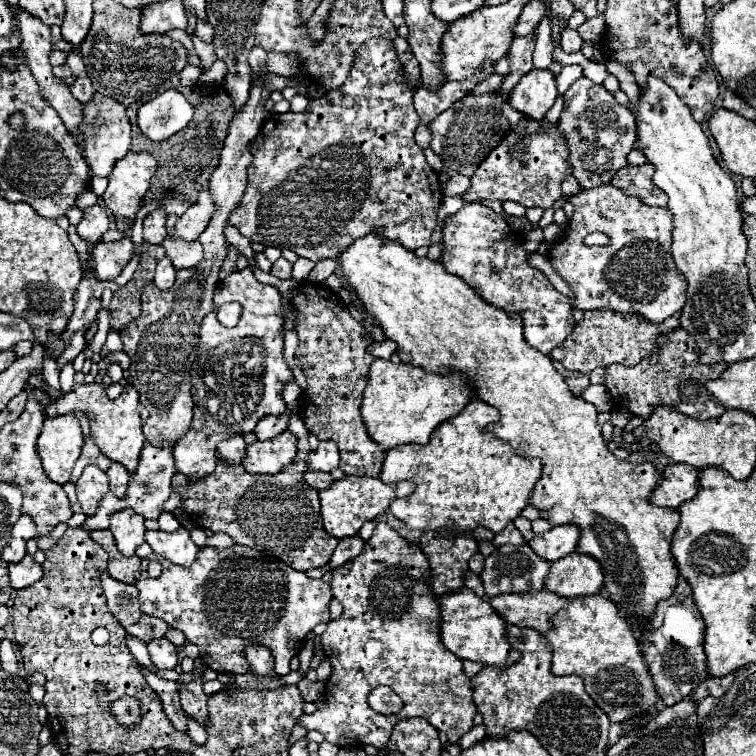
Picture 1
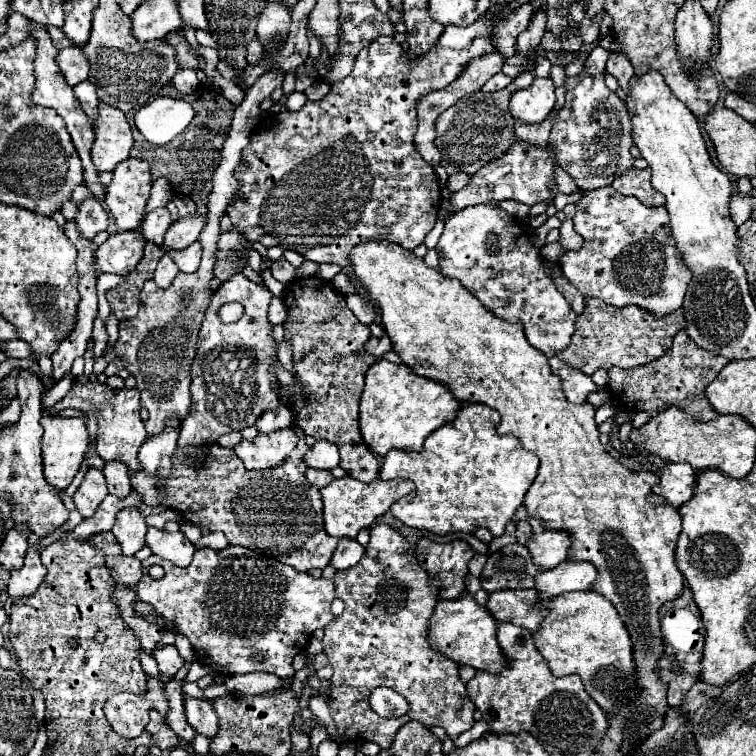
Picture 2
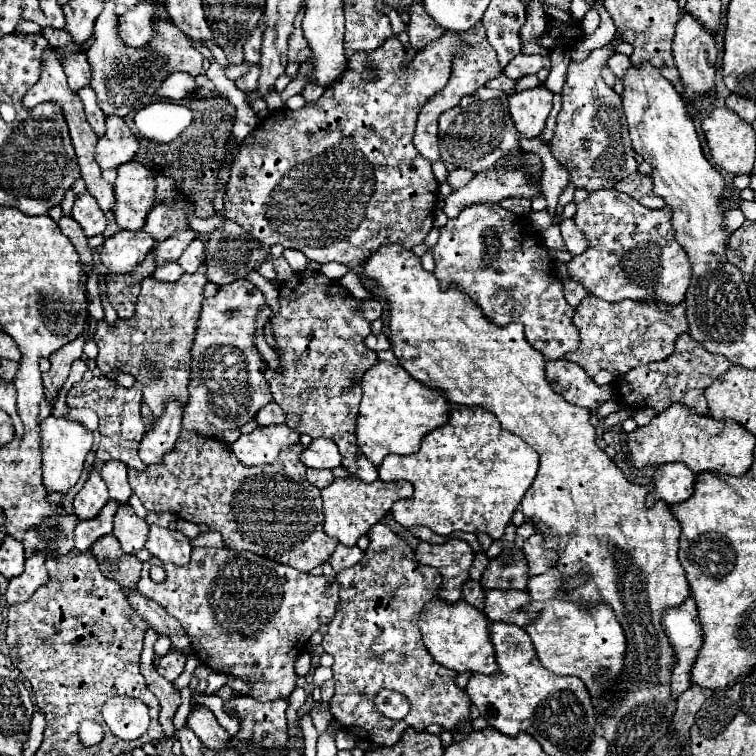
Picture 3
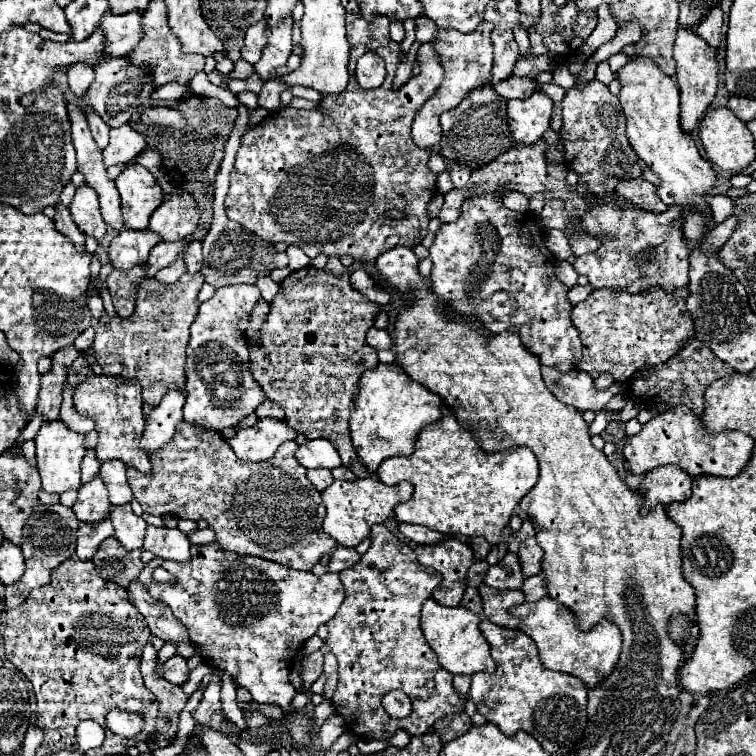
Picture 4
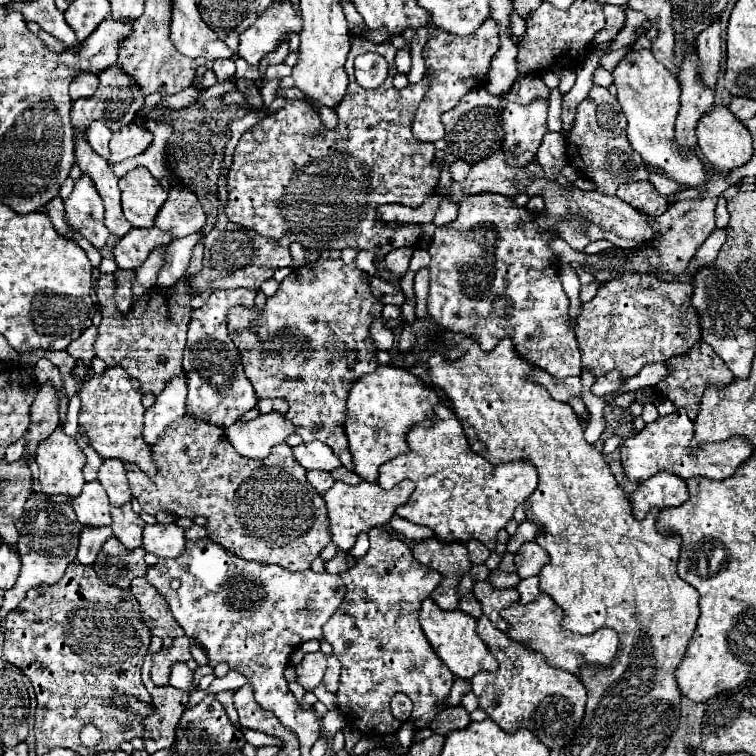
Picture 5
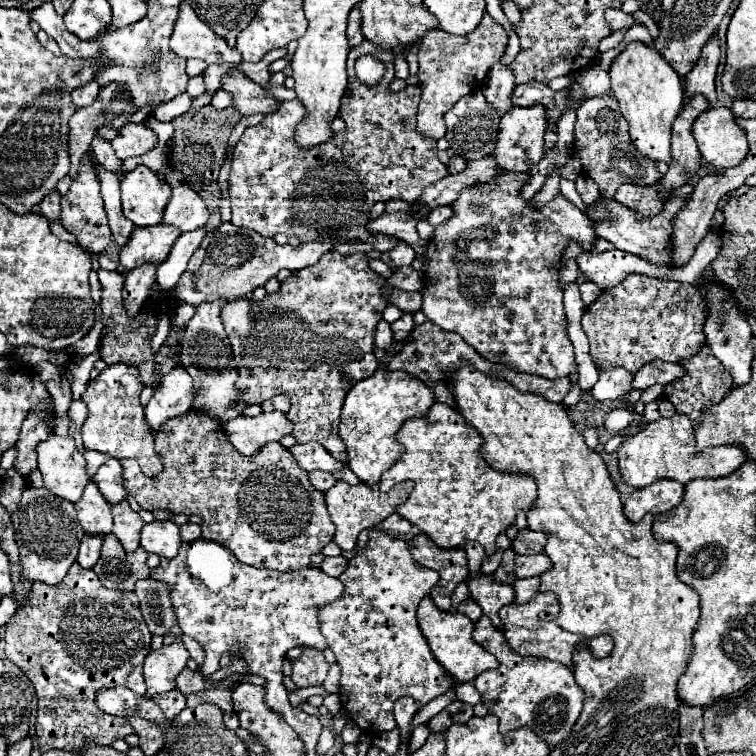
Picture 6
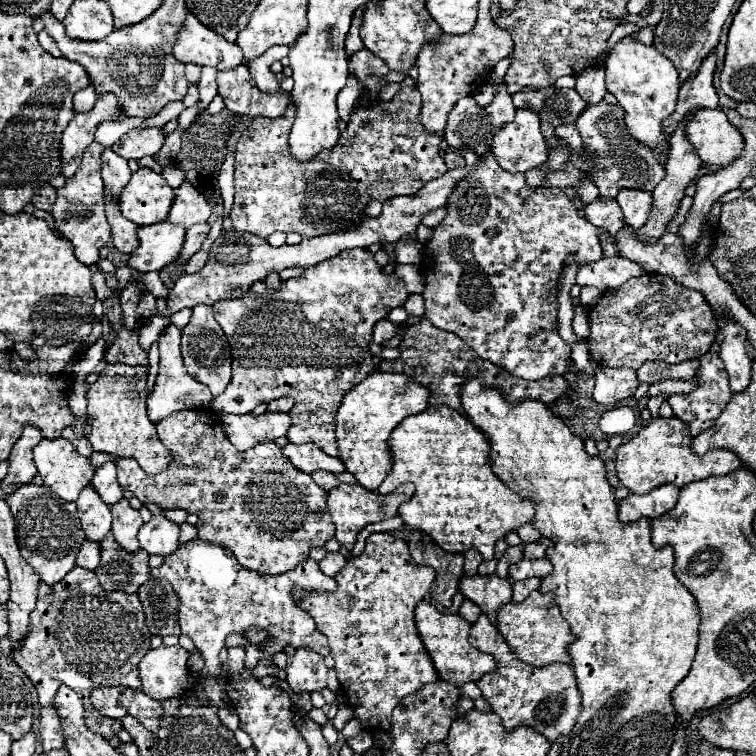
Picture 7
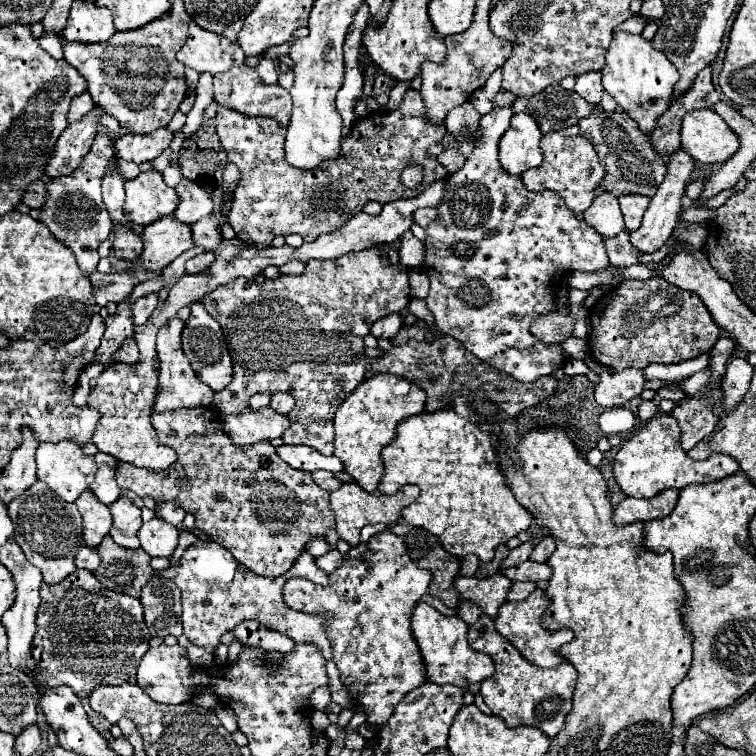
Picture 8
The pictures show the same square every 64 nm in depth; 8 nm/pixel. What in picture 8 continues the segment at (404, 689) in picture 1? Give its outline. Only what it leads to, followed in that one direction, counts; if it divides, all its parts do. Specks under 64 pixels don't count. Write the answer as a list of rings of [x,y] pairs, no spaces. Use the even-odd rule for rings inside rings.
[[[384,530],[370,538],[368,550],[360,558],[344,556],[340,568],[336,568],[328,578],[330,578],[328,586],[312,584],[310,580],[300,578],[300,576],[286,580],[286,584],[282,588],[284,602],[286,602],[286,606],[290,606],[292,610],[298,610],[298,612],[318,614],[318,610],[330,610],[334,614],[334,622],[330,626],[328,636],[332,640],[334,662],[340,670],[340,678],[342,678],[344,686],[348,688],[352,700],[366,708],[368,722],[382,726],[392,716],[396,704],[410,690],[414,690],[426,682],[422,656],[418,654],[418,644],[410,630],[410,616],[412,616],[412,608],[428,592],[432,572],[418,568],[408,558],[402,538],[392,534],[390,530]]]

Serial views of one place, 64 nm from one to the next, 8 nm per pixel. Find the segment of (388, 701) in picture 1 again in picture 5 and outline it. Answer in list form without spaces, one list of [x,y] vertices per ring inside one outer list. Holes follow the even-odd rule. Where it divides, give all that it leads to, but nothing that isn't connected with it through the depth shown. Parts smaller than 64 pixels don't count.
[[[396,694],[392,698],[392,702],[390,702],[390,710],[392,710],[396,720],[406,722],[410,718],[410,714],[412,714],[412,700],[406,694]]]

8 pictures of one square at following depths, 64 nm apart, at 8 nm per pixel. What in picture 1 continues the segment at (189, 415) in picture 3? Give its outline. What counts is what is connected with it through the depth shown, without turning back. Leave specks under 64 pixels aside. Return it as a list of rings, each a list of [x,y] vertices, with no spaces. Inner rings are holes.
[[[238,270],[232,272],[226,280],[218,284],[214,290],[214,306],[222,306],[226,302],[240,302],[242,306],[242,318],[234,328],[226,328],[218,322],[216,312],[208,314],[202,320],[200,328],[200,348],[198,356],[194,360],[192,368],[192,398],[194,398],[194,418],[190,424],[188,434],[174,444],[174,460],[176,460],[176,470],[198,480],[202,476],[208,476],[214,472],[216,460],[214,460],[214,450],[218,442],[228,440],[236,434],[248,434],[254,430],[258,420],[262,416],[274,414],[280,416],[286,410],[286,404],[282,400],[282,388],[288,380],[294,380],[290,368],[286,366],[282,358],[282,324],[284,324],[284,310],[282,310],[282,296],[274,286],[262,284],[254,278],[252,270]]]

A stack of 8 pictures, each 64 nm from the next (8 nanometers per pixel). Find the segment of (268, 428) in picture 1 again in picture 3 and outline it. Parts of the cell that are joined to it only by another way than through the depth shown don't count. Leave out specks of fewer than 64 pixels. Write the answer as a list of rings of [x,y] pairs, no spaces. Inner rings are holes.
[[[266,404],[264,408],[260,408],[258,410],[258,416],[256,416],[256,420],[258,420],[258,424],[266,424],[266,426],[270,426],[270,424],[282,424],[284,422],[284,412],[282,412],[282,408],[278,408],[278,404]]]

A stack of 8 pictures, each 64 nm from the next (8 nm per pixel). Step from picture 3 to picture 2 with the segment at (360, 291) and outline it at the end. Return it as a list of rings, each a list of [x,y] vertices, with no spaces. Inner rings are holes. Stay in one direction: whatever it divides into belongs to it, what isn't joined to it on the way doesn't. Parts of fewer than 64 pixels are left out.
[[[338,274],[336,278],[332,278],[332,284],[336,290],[340,290],[342,294],[356,294],[356,286],[350,282],[350,278],[346,274]]]

